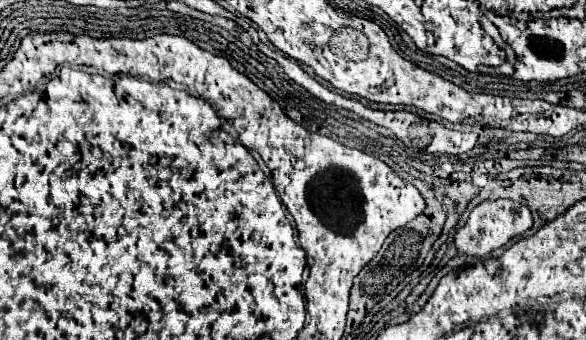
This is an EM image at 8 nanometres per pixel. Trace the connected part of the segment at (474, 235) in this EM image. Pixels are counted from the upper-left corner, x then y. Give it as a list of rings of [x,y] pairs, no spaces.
[[[498,199],[498,201],[484,201],[478,207],[474,207],[470,211],[470,217],[466,221],[464,227],[460,227],[454,235],[454,245],[460,253],[464,255],[474,255],[474,257],[484,257],[488,253],[492,253],[494,249],[506,245],[512,237],[522,235],[524,231],[528,231],[534,223],[532,211],[528,207],[524,207],[522,203],[510,201],[510,199]]]

